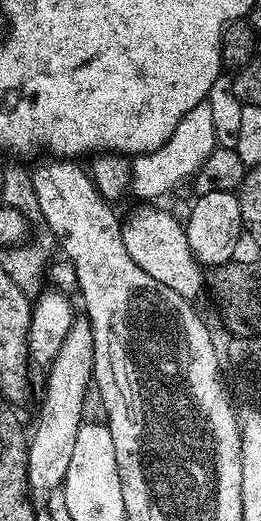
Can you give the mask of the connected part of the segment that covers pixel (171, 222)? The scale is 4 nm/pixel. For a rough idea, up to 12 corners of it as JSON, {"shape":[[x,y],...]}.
{"shape":[[151,203],[122,222],[138,268],[196,300],[206,274],[186,226]]}

